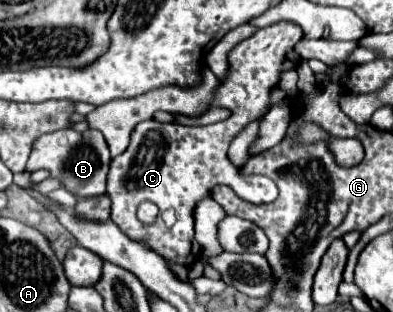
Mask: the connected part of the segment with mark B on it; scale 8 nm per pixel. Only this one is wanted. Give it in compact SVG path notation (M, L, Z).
M61 129L61 131L45 133L33 143L33 149L27 161L27 171L33 173L37 169L47 169L51 171L53 177L59 177L71 193L75 193L79 199L87 199L87 197L99 197L105 193L109 161L111 161L111 155L99 131L89 129L85 133L79 133L75 129Z

